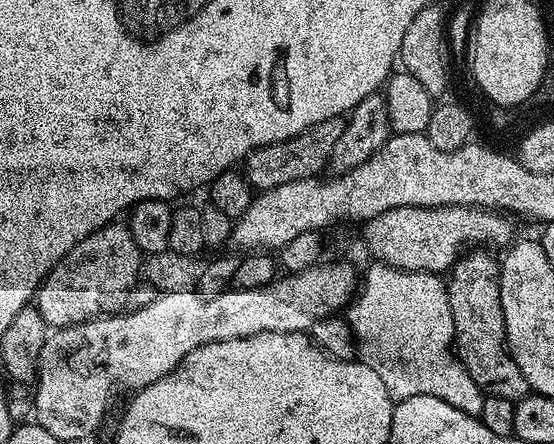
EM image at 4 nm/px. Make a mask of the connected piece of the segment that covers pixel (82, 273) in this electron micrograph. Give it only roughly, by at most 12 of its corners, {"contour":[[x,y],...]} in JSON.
{"contour":[[127,223],[78,242],[40,284],[49,329],[95,320],[137,287]]}

